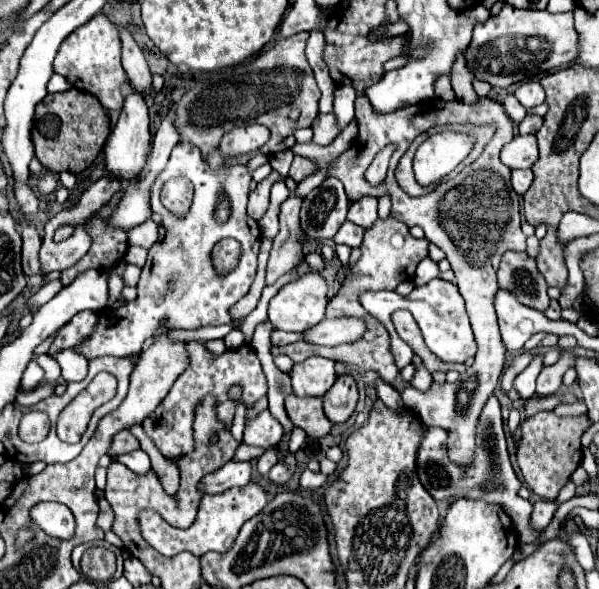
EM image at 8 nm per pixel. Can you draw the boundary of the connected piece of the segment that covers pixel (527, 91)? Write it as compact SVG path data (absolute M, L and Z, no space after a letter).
M537 80L521 84L521 86L515 90L515 96L517 96L517 100L519 100L525 108L531 108L531 106L537 106L537 104L543 104L543 102L545 102L545 90L543 90L543 86L541 86Z

